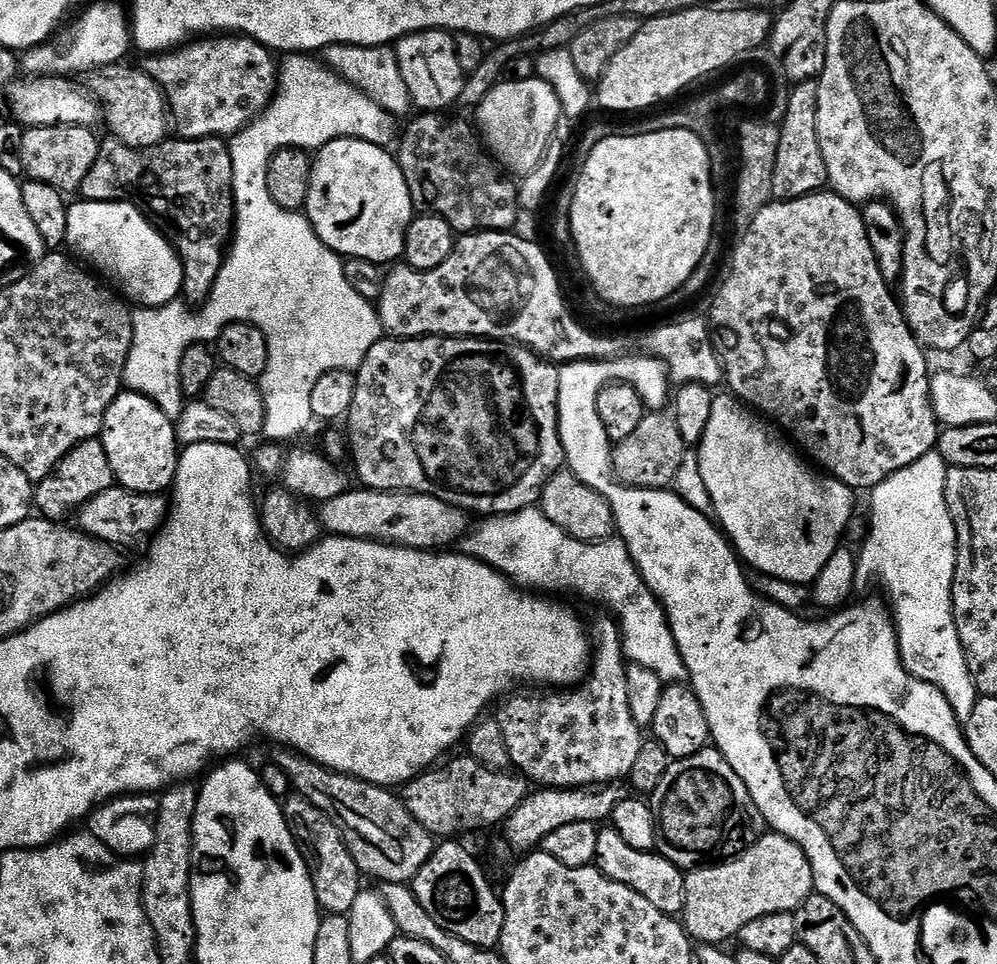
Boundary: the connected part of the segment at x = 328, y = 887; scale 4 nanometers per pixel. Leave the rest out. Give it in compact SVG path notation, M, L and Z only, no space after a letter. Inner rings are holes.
M299 794L289 795L283 801L282 807L284 815L291 821L292 831L296 833L297 841L309 853L312 851L314 854L310 860L313 864L312 869L316 881L316 897L321 909L334 916L347 916L351 912L354 902L358 902L360 898L362 873L360 867L354 862L345 833L339 823L325 809L314 806Z

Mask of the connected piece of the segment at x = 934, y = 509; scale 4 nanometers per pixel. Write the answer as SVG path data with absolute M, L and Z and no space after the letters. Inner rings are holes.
M939 451L926 453L918 462L898 470L886 478L877 488L871 489L872 525L864 540L864 549L859 549L856 565L856 580L881 580L888 591L894 623L900 637L900 657L911 676L930 682L941 688L952 703L957 716L966 722L978 699L972 671L968 669L968 656L956 629L952 613L952 587L956 585L956 520L948 509L948 472L950 465L940 457Z

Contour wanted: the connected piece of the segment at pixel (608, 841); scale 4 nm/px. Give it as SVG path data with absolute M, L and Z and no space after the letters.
M611 826L600 828L595 863L600 871L606 873L610 879L630 886L635 892L642 894L642 898L646 898L651 904L658 906L658 910L662 910L668 916L679 917L683 913L687 886L685 873L665 856L656 852L634 850L634 846L628 845L623 840L622 834L618 834L616 828Z

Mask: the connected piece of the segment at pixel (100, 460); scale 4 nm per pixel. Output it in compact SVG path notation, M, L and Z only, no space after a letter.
M103 439L87 440L76 447L72 453L56 467L55 472L39 481L34 488L34 504L39 515L57 522L65 519L67 512L75 513L89 504L95 496L110 490L116 484L116 475L110 458L104 449Z

